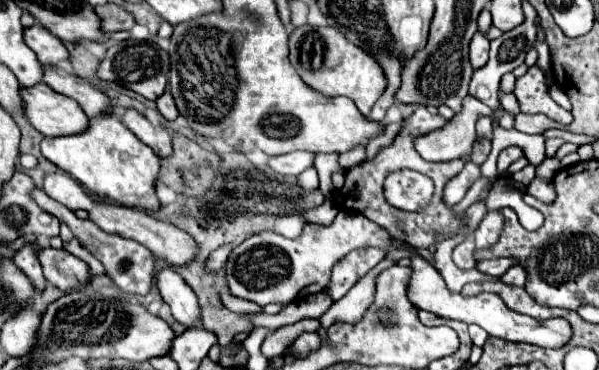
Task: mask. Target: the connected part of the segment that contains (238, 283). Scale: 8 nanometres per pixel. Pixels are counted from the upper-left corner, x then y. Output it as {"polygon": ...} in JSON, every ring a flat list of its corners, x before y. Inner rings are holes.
{"polygon":[[339,211,333,225,305,225,297,239,287,239,273,231,263,231,237,245,227,261,227,285,231,295,259,303,291,303,321,293,329,285,333,265,359,247,391,249,391,237,373,221,359,213]]}

